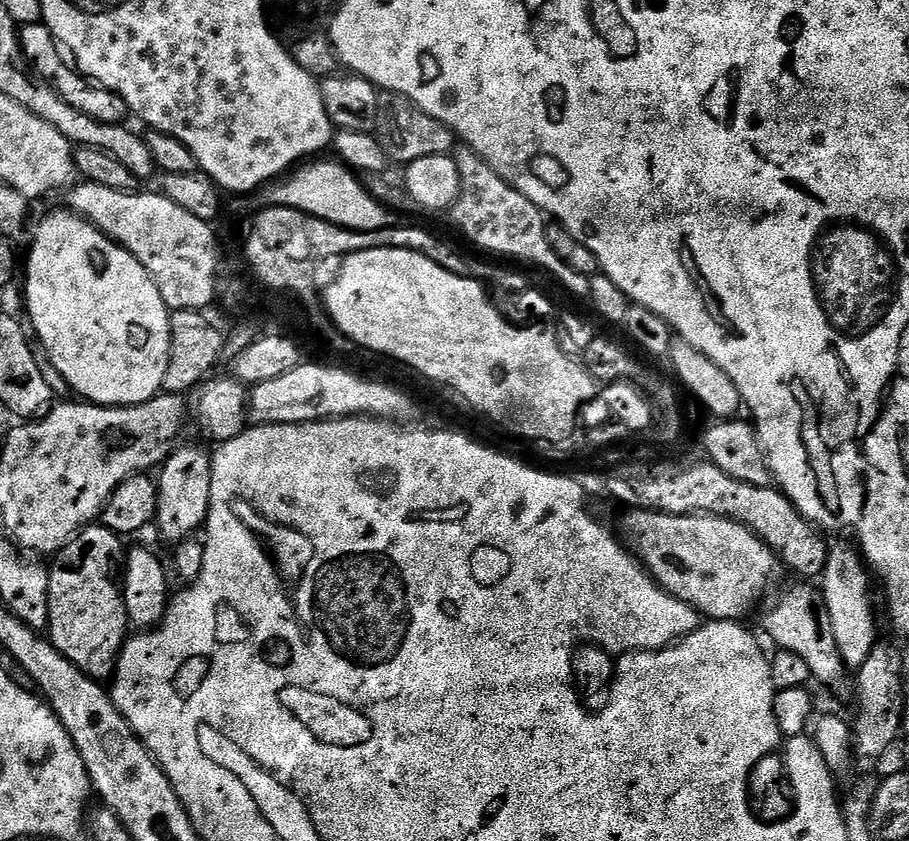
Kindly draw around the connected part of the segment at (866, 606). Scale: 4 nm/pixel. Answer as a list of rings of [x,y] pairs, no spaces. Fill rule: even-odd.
[[[851,543],[849,544],[842,545],[840,552],[833,551],[829,555],[822,573],[822,581],[824,580],[822,591],[828,617],[830,618],[830,626],[834,630],[834,640],[838,642],[840,657],[844,659],[845,665],[849,669],[858,670],[862,666],[862,662],[866,662],[866,658],[870,658],[870,650],[878,642],[878,636],[876,636],[876,608],[872,605],[872,580],[874,584],[874,576],[870,571],[868,561]]]

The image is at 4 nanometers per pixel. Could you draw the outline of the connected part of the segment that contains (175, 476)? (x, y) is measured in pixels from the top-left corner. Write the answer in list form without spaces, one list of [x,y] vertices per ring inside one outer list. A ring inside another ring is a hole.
[[[188,444],[171,453],[158,472],[156,493],[155,527],[160,527],[160,536],[171,546],[179,546],[193,539],[196,531],[205,527],[210,510],[210,490],[212,489],[213,453]]]

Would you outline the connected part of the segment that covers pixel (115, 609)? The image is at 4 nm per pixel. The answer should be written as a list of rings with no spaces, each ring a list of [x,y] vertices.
[[[89,526],[77,532],[53,560],[56,561],[51,561],[48,573],[47,635],[55,648],[67,660],[74,662],[74,666],[81,668],[93,680],[107,681],[115,673],[116,659],[120,657],[124,642],[130,635],[122,587],[122,565],[126,560],[125,541],[108,528]]]

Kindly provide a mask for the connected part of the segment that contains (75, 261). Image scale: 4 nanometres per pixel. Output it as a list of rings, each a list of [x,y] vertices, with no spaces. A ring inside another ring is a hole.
[[[63,210],[64,212],[52,212],[40,225],[35,225],[34,235],[31,237],[30,245],[32,244],[32,249],[28,252],[28,281],[24,284],[24,296],[28,299],[28,316],[32,319],[32,328],[31,331],[34,333],[36,331],[35,339],[38,341],[40,339],[40,344],[44,347],[44,352],[48,355],[48,360],[50,363],[56,367],[56,372],[77,392],[77,397],[83,398],[85,401],[91,402],[93,404],[98,404],[101,406],[107,406],[110,408],[130,408],[134,404],[145,404],[148,400],[152,400],[155,396],[161,395],[162,389],[164,387],[164,379],[166,378],[166,366],[170,362],[170,322],[172,317],[170,315],[170,310],[166,306],[166,302],[162,302],[162,294],[158,290],[158,286],[150,278],[150,274],[146,271],[135,258],[133,258],[125,248],[120,247],[115,240],[111,240],[108,236],[105,236],[99,228],[95,228],[94,225],[88,223],[87,220],[82,216],[77,216],[71,211]]]

